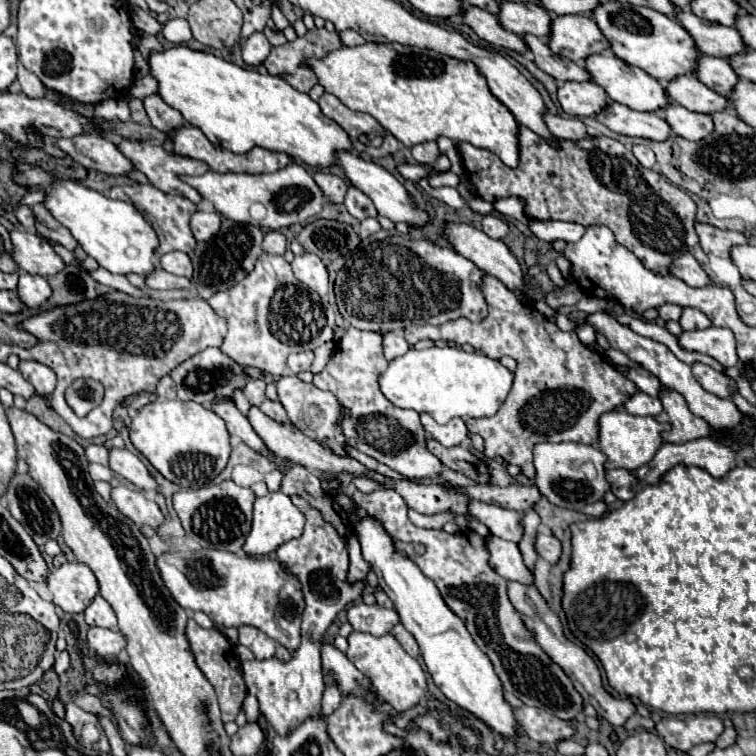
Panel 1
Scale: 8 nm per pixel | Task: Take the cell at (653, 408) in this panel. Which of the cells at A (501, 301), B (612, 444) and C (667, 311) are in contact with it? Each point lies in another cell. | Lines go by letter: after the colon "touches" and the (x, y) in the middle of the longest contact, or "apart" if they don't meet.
A: touches (628, 398)
B: touches (638, 414)
C: apart

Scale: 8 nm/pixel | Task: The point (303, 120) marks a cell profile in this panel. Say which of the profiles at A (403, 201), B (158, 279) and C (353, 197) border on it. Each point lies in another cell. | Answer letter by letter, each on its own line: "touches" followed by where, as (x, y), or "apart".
A: touches (340, 150)
B: apart
C: apart

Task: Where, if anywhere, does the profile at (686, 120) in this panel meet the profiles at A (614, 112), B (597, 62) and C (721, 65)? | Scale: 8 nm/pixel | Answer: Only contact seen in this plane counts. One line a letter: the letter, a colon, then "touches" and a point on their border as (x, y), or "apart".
A: touches (667, 122)
B: touches (665, 106)
C: apart

